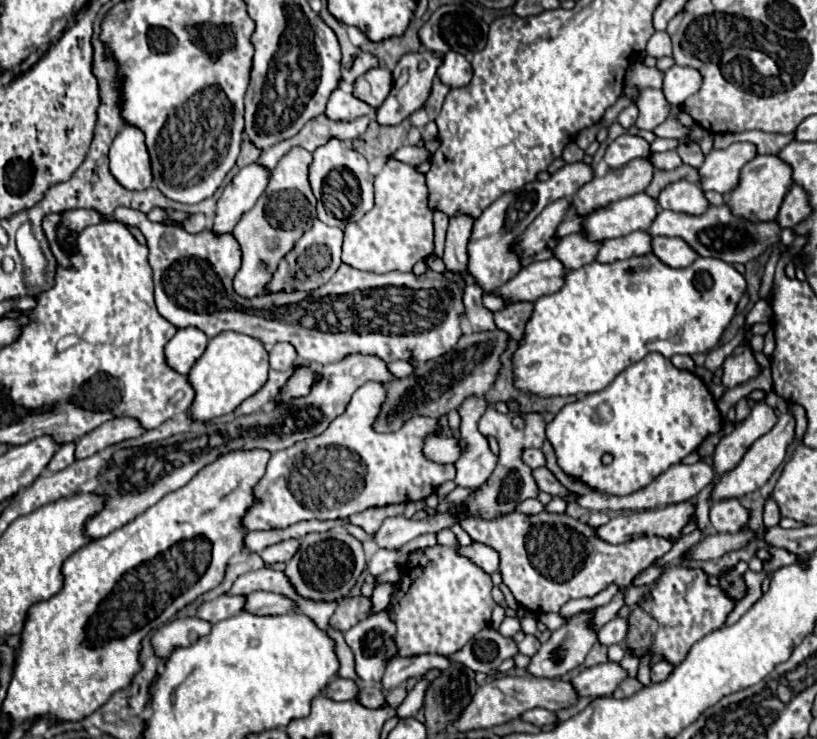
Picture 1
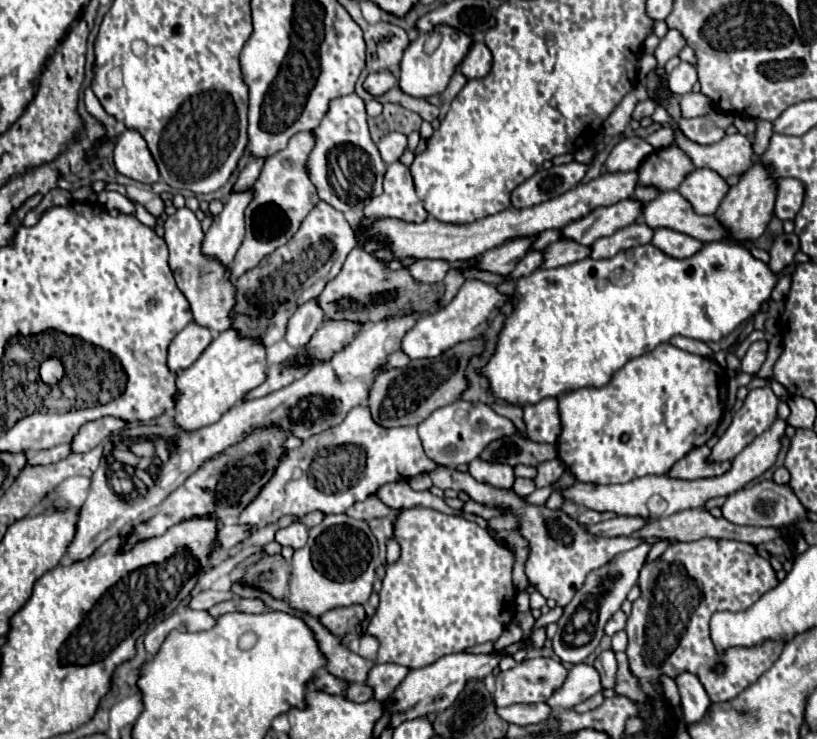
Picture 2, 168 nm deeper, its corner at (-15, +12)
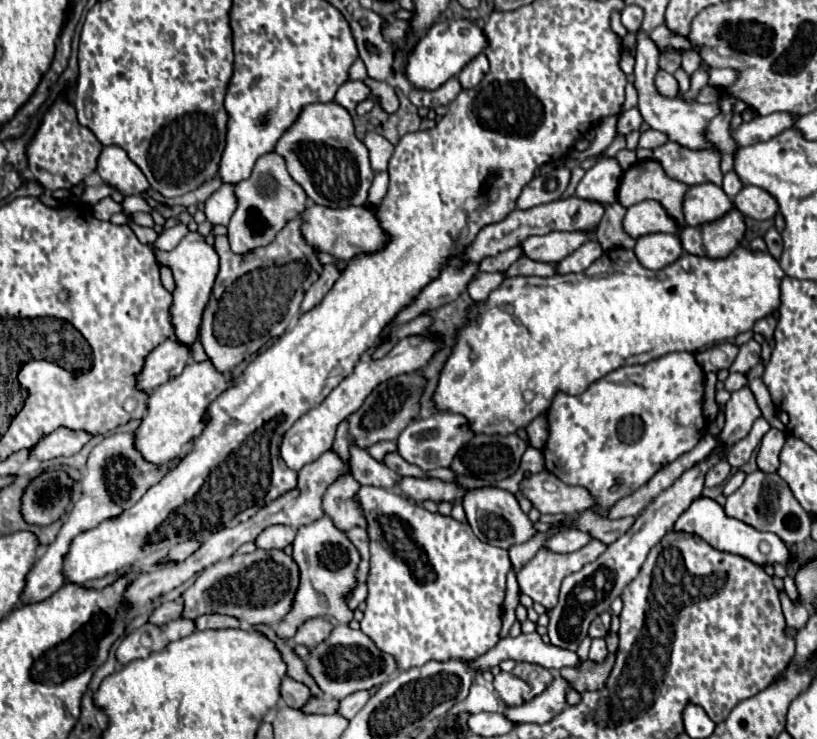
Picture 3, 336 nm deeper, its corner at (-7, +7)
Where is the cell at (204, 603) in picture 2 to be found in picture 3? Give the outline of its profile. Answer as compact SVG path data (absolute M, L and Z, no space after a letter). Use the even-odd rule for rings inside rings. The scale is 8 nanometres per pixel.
M164 601L160 607L156 607L148 619L148 623L154 625L164 625L168 621L178 619L182 613L182 603L180 601Z

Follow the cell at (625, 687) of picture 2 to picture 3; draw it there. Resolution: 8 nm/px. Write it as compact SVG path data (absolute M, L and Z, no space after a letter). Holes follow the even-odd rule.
M610 653L606 657L604 663L592 663L592 661L586 661L582 663L580 667L574 667L574 669L562 669L560 675L564 677L564 681L568 681L572 685L572 689L576 689L578 693L584 693L584 691L596 691L596 689L602 689L610 671L612 671L612 665L614 665L614 653Z

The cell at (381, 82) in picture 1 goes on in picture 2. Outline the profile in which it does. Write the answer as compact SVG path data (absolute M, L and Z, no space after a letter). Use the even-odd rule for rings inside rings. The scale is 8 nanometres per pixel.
M370 72L368 78L364 80L364 88L372 96L382 96L394 86L396 86L396 76L392 72Z

